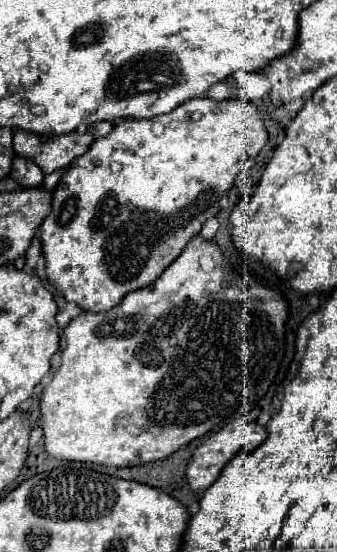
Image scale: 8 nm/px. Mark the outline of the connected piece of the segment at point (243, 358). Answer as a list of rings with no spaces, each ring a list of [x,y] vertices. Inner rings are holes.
[[[195,236],[181,252],[181,256],[151,286],[147,286],[147,290],[135,290],[135,294],[127,294],[127,298],[123,298],[123,302],[115,310],[109,310],[107,314],[83,312],[81,316],[71,320],[69,326],[65,328],[67,346],[61,350],[63,362],[57,368],[57,372],[53,372],[53,380],[45,386],[41,398],[41,418],[43,418],[41,426],[45,432],[47,452],[61,460],[79,460],[79,462],[93,462],[105,466],[147,464],[147,462],[163,460],[169,454],[183,448],[185,444],[189,444],[191,440],[207,434],[209,430],[219,426],[235,408],[239,408],[249,396],[253,410],[257,402],[267,394],[283,362],[289,304],[281,292],[269,288],[257,276],[249,276],[249,280],[251,280],[249,288],[243,286],[241,276],[237,274],[237,270],[233,270],[231,260],[223,256],[223,250],[219,248],[219,244],[215,244],[215,240],[203,240],[201,236]]]

